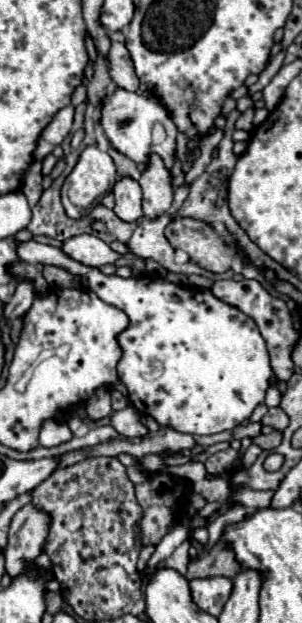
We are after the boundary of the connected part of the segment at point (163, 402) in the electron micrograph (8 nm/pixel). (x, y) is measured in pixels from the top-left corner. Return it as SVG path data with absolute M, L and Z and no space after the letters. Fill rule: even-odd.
M35 240L19 242L17 256L31 264L41 262L61 266L71 274L87 278L89 290L93 290L103 302L117 306L129 316L129 328L119 336L123 356L117 364L117 372L121 382L129 390L129 400L133 408L141 414L153 416L161 426L169 426L187 434L217 434L223 430L237 428L245 418L251 416L255 406L265 400L269 378L273 374L265 340L249 316L217 300L211 290L201 292L189 286L177 286L157 276L105 276L97 268L89 268L71 260L67 254L63 254L63 250L37 244Z

